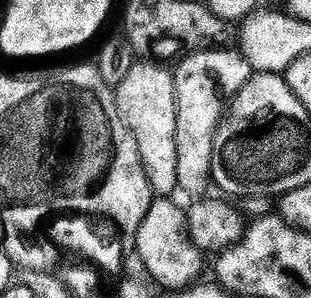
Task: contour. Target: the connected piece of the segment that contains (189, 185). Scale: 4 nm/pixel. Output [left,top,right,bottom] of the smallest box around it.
[174,48,252,198]

